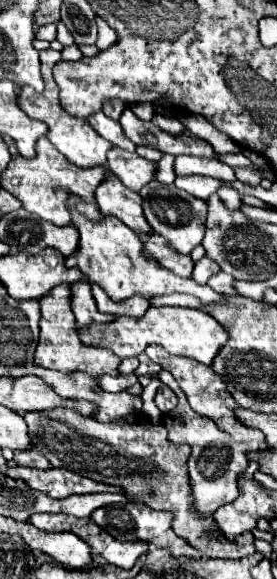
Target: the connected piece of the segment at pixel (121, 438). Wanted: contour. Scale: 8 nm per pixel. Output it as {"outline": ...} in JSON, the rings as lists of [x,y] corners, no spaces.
{"outline":[[[50,409],[28,413],[26,425],[36,451],[40,451],[52,467],[74,471],[82,477],[96,479],[108,485],[118,485],[126,491],[128,499],[146,499],[148,507],[164,509],[174,515],[174,531],[190,541],[204,557],[240,559],[256,552],[255,537],[248,531],[228,541],[212,517],[194,511],[194,495],[190,495],[188,457],[190,447],[174,445],[166,439],[166,427],[150,419],[116,419],[100,423],[82,417],[68,409]]]}

